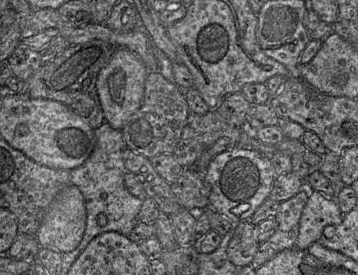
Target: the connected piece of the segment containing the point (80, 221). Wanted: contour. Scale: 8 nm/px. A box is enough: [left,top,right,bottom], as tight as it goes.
[35,185,86,253]

